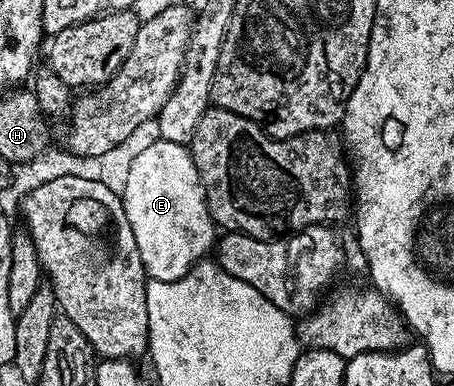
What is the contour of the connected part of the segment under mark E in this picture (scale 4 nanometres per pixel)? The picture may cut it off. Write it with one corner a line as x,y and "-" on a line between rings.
159,140
147,151
136,156
128,172
126,190
121,193
121,202
127,211
127,223
135,231
135,247
139,247
139,259
146,274
155,281
174,281
183,279
192,265
206,256
214,248
215,222
209,214
209,204
205,202
205,188
201,186
201,176
193,162
188,148
179,143

